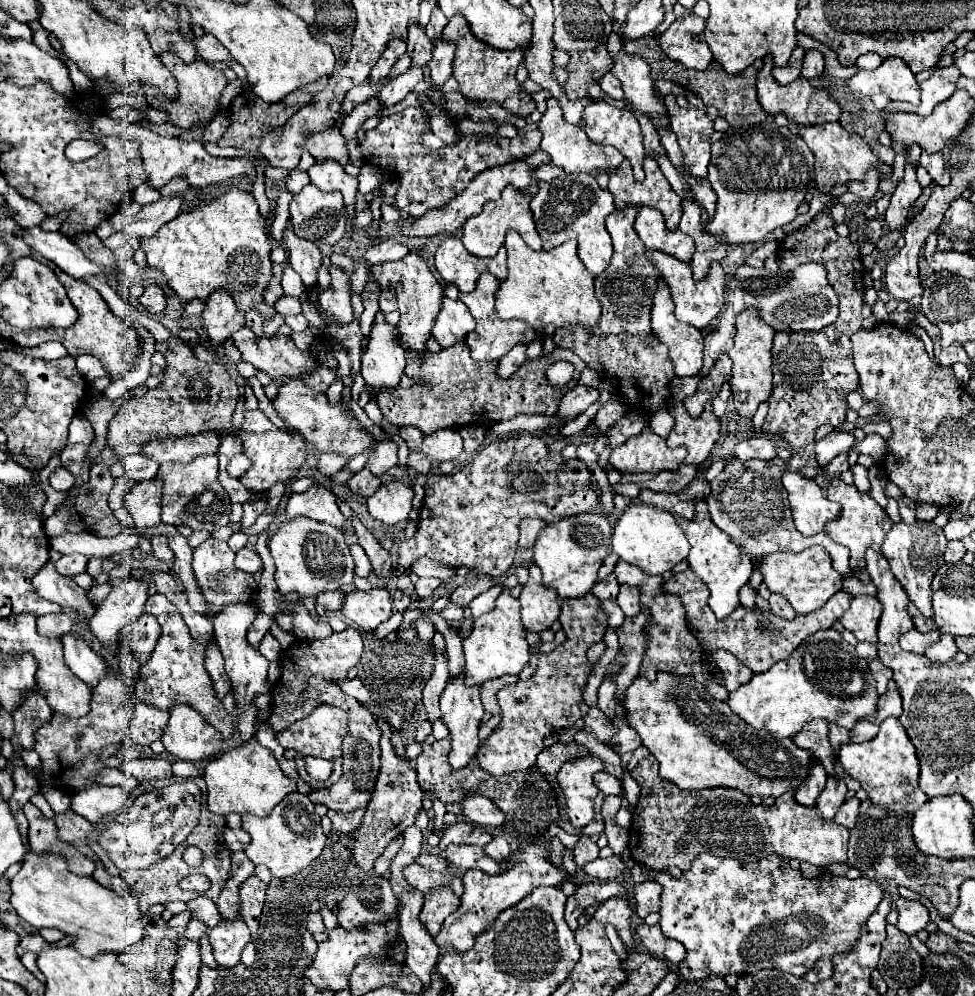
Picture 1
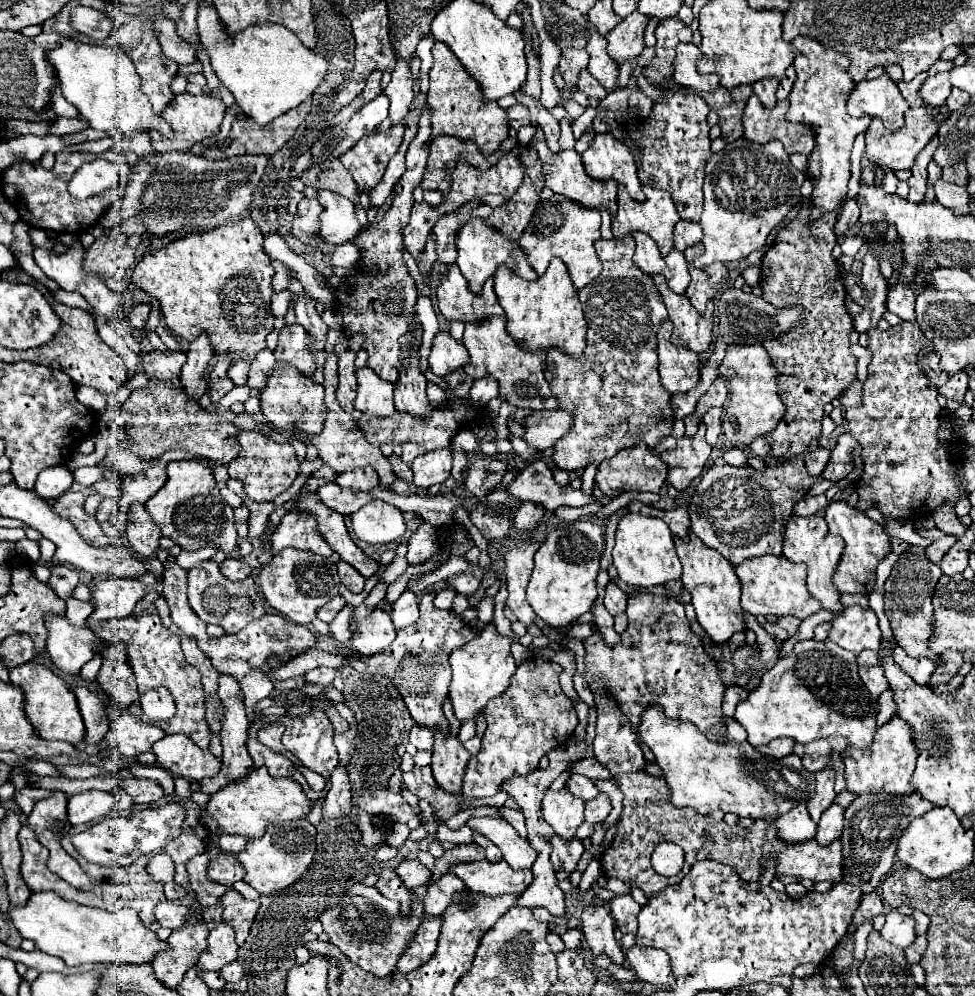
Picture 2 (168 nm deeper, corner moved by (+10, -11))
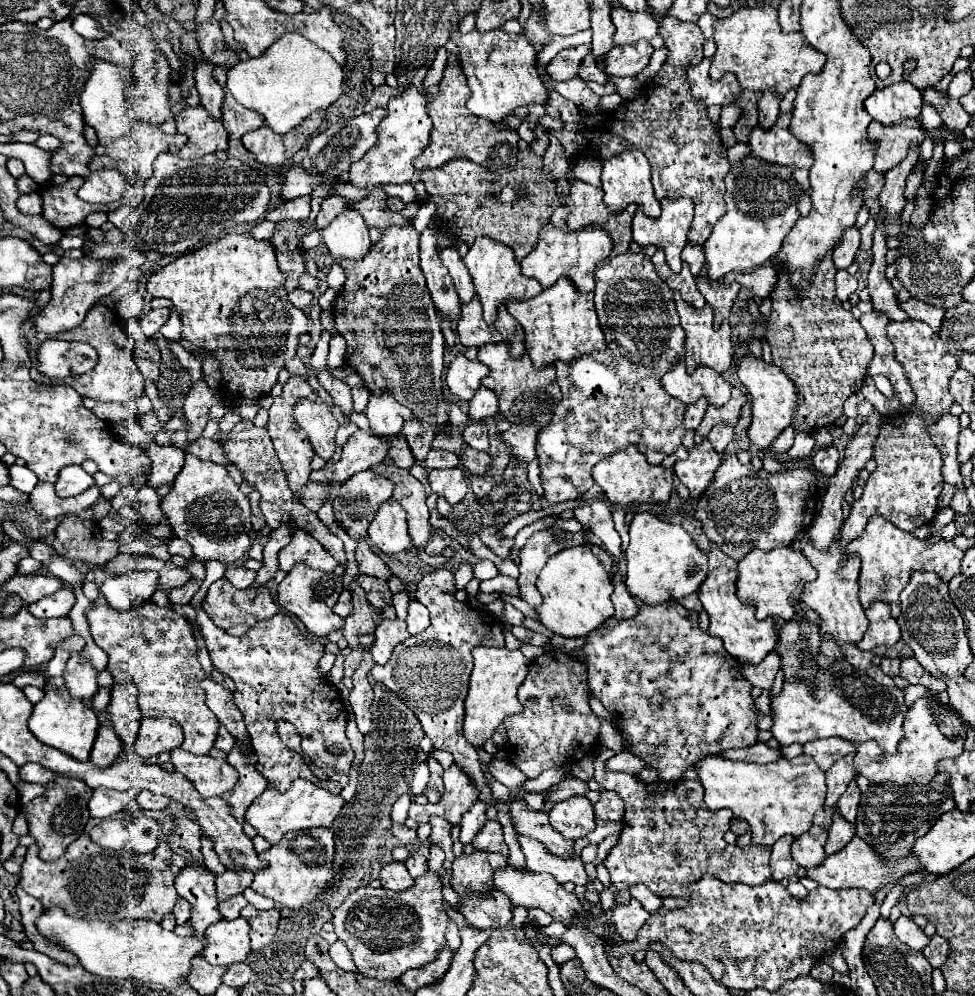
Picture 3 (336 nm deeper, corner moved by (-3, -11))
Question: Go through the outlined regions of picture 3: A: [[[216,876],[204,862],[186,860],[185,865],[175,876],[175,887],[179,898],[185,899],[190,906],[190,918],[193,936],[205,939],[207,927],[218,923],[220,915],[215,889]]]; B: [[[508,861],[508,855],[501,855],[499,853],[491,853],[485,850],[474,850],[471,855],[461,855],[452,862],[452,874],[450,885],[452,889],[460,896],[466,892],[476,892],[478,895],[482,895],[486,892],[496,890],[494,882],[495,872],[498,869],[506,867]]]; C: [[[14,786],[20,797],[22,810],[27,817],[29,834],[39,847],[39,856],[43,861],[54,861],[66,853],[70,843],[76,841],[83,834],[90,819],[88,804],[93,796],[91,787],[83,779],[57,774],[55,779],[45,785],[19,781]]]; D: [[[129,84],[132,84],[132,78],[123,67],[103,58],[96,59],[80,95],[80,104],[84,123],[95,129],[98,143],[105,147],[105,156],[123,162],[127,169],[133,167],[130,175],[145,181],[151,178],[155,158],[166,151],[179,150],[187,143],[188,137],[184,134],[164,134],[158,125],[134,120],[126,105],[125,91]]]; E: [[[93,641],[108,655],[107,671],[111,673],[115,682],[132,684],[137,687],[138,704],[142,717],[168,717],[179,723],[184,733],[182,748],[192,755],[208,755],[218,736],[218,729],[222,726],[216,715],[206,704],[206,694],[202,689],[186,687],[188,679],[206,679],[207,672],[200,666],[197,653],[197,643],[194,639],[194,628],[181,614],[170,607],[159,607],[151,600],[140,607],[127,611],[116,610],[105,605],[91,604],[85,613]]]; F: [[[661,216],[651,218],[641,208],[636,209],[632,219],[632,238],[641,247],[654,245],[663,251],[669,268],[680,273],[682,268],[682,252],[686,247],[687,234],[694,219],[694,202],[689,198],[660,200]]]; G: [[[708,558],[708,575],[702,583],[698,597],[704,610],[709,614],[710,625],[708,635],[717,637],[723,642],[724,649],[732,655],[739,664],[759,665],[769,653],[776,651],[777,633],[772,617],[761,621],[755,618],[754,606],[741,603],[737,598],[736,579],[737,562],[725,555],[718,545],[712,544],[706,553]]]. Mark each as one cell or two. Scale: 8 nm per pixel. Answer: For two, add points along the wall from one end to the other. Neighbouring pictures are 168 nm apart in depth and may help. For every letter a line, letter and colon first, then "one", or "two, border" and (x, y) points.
A: one
B: one
C: two, border (44, 785), (44, 791), (41, 794), (35, 796), (22, 806)
D: one
E: one
F: one
G: one

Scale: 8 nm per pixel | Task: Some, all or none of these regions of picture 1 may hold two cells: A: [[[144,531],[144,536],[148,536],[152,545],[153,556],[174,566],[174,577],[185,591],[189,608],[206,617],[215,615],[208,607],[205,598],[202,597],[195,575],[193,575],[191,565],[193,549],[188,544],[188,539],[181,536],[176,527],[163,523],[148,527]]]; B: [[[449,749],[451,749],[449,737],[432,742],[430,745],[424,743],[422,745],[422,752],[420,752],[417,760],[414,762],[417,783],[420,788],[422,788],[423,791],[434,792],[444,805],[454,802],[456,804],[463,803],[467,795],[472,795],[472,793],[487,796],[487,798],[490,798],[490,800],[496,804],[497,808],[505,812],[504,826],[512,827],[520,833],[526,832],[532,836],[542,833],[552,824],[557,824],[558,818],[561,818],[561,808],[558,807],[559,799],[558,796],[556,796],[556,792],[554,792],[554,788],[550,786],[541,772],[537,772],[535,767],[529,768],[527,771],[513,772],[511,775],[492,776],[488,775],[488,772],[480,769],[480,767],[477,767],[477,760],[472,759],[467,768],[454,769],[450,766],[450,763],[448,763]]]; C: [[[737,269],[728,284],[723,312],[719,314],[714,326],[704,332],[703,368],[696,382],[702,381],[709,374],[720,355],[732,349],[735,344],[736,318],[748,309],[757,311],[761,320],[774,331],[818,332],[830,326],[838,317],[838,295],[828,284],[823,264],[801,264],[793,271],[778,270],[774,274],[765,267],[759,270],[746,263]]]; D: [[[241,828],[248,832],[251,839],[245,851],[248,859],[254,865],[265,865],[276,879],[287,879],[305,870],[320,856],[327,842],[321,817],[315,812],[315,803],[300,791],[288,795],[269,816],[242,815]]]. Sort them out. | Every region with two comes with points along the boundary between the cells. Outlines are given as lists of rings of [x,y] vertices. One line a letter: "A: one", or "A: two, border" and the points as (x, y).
A: two, border (148, 536), (154, 533), (160, 533), (164, 536), (172, 550), (173, 564)
B: one
C: one
D: one

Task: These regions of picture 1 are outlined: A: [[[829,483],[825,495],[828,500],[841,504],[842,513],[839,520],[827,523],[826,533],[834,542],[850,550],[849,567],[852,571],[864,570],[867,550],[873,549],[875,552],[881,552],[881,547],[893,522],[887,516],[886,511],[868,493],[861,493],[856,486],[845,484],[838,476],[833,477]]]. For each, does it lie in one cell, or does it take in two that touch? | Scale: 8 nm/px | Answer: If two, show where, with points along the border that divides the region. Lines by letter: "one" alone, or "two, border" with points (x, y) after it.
A: one

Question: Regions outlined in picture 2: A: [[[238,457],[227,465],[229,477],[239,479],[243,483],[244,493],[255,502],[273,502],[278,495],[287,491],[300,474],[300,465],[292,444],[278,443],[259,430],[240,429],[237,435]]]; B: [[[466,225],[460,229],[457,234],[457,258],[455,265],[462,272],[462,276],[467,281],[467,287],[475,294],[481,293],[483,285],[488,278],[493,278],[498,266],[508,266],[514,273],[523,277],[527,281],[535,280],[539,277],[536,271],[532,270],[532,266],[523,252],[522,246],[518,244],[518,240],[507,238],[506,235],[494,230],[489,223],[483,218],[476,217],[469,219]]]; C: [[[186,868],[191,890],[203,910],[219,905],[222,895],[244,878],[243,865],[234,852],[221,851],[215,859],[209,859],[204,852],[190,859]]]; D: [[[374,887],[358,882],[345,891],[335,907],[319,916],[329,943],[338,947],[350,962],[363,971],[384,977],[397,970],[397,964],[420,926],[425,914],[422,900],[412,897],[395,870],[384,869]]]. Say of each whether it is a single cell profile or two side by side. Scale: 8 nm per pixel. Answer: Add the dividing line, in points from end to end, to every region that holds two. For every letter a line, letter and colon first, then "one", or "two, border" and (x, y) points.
A: one
B: one
C: two, border (211, 859), (207, 865), (206, 873), (213, 880), (230, 888)
D: two, border (375, 886), (383, 896), (395, 899), (399, 903), (402, 917), (409, 912), (412, 897)

